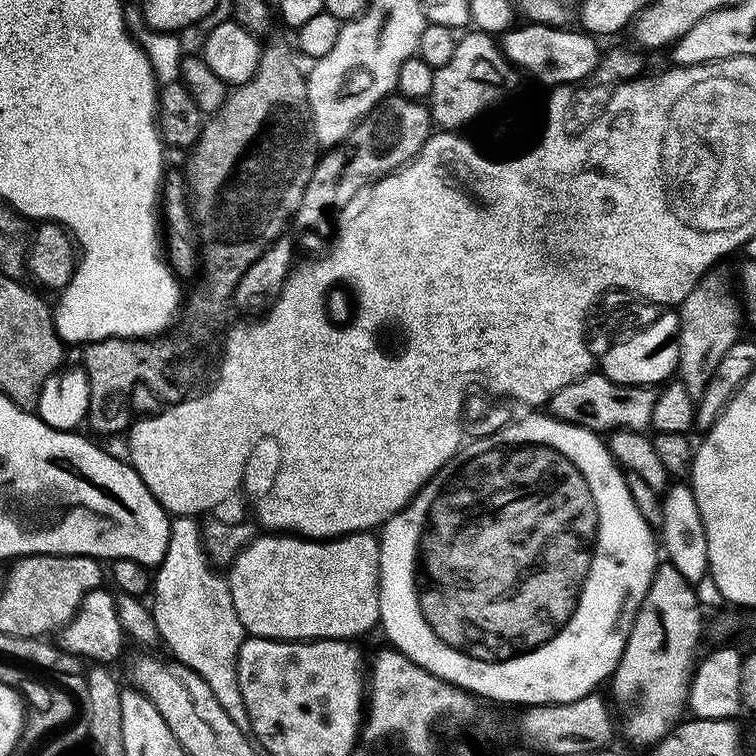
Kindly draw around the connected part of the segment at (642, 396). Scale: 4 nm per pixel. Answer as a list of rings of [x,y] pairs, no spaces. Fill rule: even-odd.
[[[593,370],[578,378],[570,386],[562,386],[548,400],[547,415],[563,424],[582,426],[597,434],[611,434],[625,428],[631,432],[644,432],[652,428],[652,415],[657,389],[652,386],[635,388],[618,382],[610,382],[603,372]]]

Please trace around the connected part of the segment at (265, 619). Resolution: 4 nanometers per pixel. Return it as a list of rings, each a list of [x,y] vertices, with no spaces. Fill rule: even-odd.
[[[351,532],[348,536],[337,536],[335,540],[306,540],[303,536],[293,536],[291,534],[263,534],[257,535],[248,543],[245,548],[232,561],[230,567],[226,572],[226,579],[228,582],[228,589],[230,590],[230,598],[234,598],[234,610],[238,610],[238,618],[242,622],[245,633],[248,636],[261,636],[267,640],[299,640],[301,642],[306,640],[352,640],[353,638],[360,638],[363,632],[368,632],[372,627],[377,627],[380,624],[380,542],[379,539],[372,532]]]

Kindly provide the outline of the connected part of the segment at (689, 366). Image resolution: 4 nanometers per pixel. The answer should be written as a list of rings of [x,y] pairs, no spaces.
[[[717,266],[708,270],[698,283],[695,284],[694,290],[683,299],[678,306],[678,315],[680,317],[680,366],[678,369],[679,383],[686,386],[686,390],[690,390],[690,394],[694,398],[703,396],[706,390],[706,382],[710,382],[710,374],[714,374],[714,370],[718,370],[718,362],[722,362],[722,358],[726,354],[726,350],[730,350],[730,346],[734,346],[734,342],[741,339],[740,320],[742,324],[742,304],[736,297],[736,290],[732,281],[730,282],[729,274],[722,270],[723,267]]]

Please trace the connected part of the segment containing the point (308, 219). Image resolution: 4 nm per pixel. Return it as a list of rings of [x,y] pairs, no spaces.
[[[399,94],[384,97],[367,116],[363,116],[357,124],[352,125],[352,132],[348,137],[339,144],[329,147],[325,151],[328,153],[325,156],[323,153],[317,159],[314,174],[310,174],[310,182],[306,182],[306,194],[302,194],[302,202],[294,217],[294,228],[300,231],[299,247],[312,252],[308,254],[319,253],[330,240],[327,232],[332,228],[332,208],[346,207],[359,194],[360,188],[367,189],[383,176],[388,176],[397,168],[403,168],[405,164],[409,164],[422,150],[422,146],[428,141],[429,136],[433,135],[433,132],[432,114],[427,103],[411,100]]]

